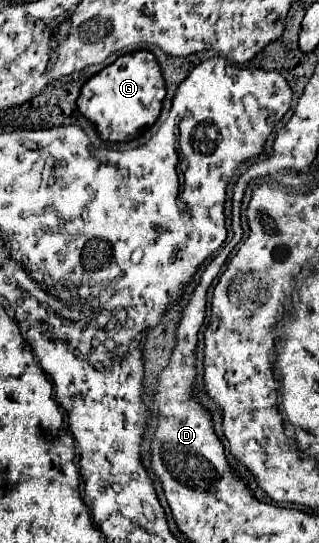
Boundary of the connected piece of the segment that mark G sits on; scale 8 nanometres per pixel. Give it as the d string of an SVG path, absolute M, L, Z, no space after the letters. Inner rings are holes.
M138 50L120 56L102 72L92 76L82 86L78 110L84 118L88 118L94 124L98 136L104 142L126 142L134 140L144 128L150 128L156 122L164 96L164 78L154 54Z

